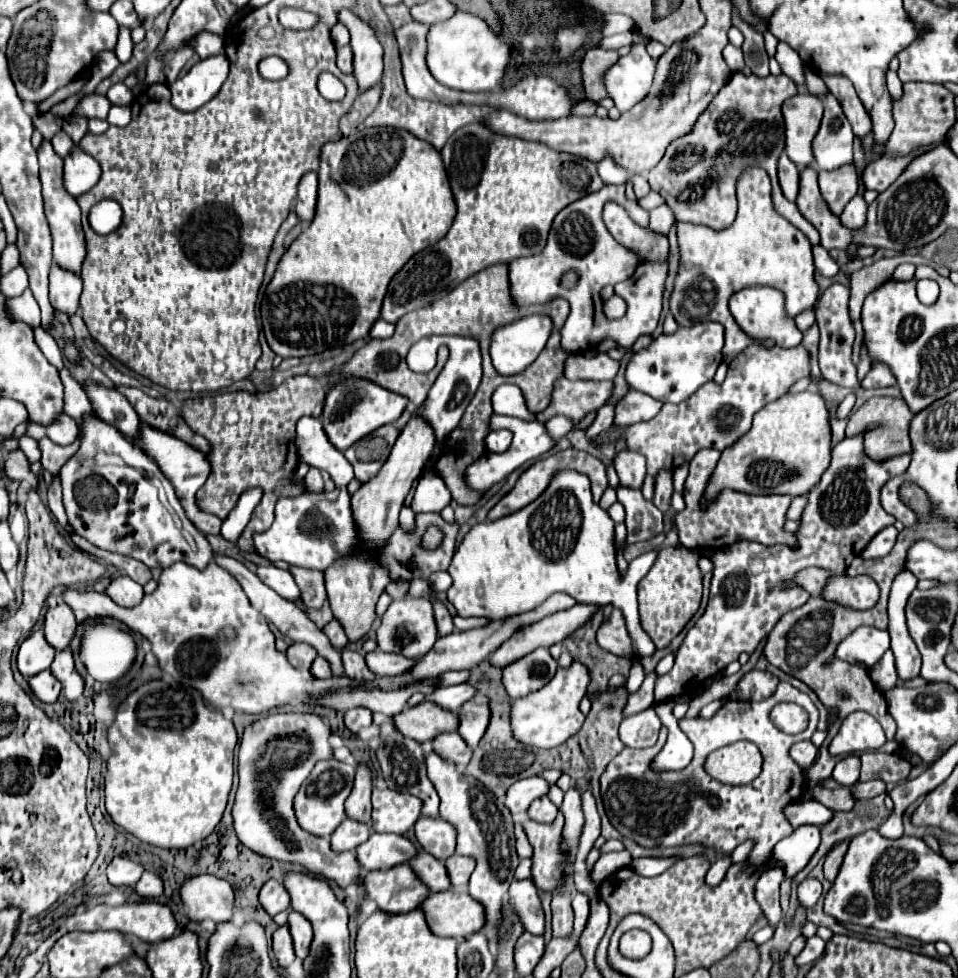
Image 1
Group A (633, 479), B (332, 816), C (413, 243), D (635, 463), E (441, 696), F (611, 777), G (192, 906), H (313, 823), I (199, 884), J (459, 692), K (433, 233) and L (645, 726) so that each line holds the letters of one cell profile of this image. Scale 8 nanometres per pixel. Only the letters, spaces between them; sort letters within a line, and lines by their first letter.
A D
B H
C K
E J
F
G I
L

